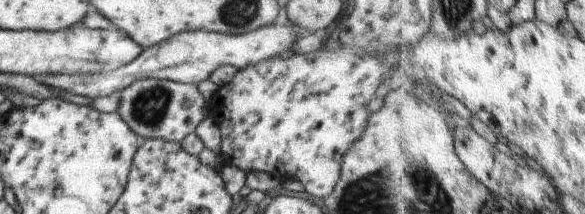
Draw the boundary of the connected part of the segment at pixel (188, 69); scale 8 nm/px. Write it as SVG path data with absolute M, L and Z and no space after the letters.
M279 20L272 26L258 28L248 34L230 34L220 32L182 32L151 47L146 47L131 63L114 71L102 71L94 75L49 76L44 77L43 84L71 94L80 94L91 99L107 97L124 90L138 78L166 79L191 85L200 84L210 78L220 66L230 65L246 68L251 64L260 64L263 60L276 57L292 48L296 42L296 33L290 22Z

